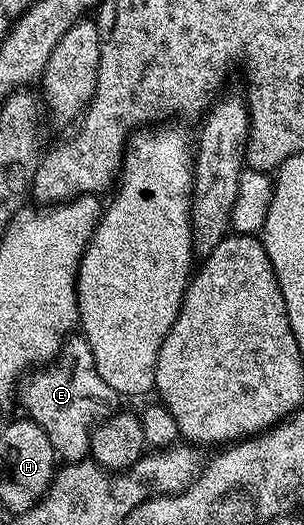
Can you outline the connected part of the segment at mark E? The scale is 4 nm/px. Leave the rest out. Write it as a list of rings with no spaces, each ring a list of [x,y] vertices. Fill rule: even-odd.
[[[70,336],[62,344],[56,355],[55,363],[38,368],[28,380],[24,382],[24,385],[26,384],[25,390],[23,390],[24,385],[20,390],[20,393],[22,392],[21,401],[25,404],[26,411],[29,412],[26,413],[28,420],[33,421],[39,427],[43,427],[47,439],[51,439],[51,447],[54,453],[62,462],[86,460],[89,457],[90,435],[102,421],[118,412],[119,395],[111,387],[107,387],[107,383],[103,383],[103,378],[100,377],[99,371],[95,367],[95,359],[91,355],[91,347],[85,342],[84,336]]]

